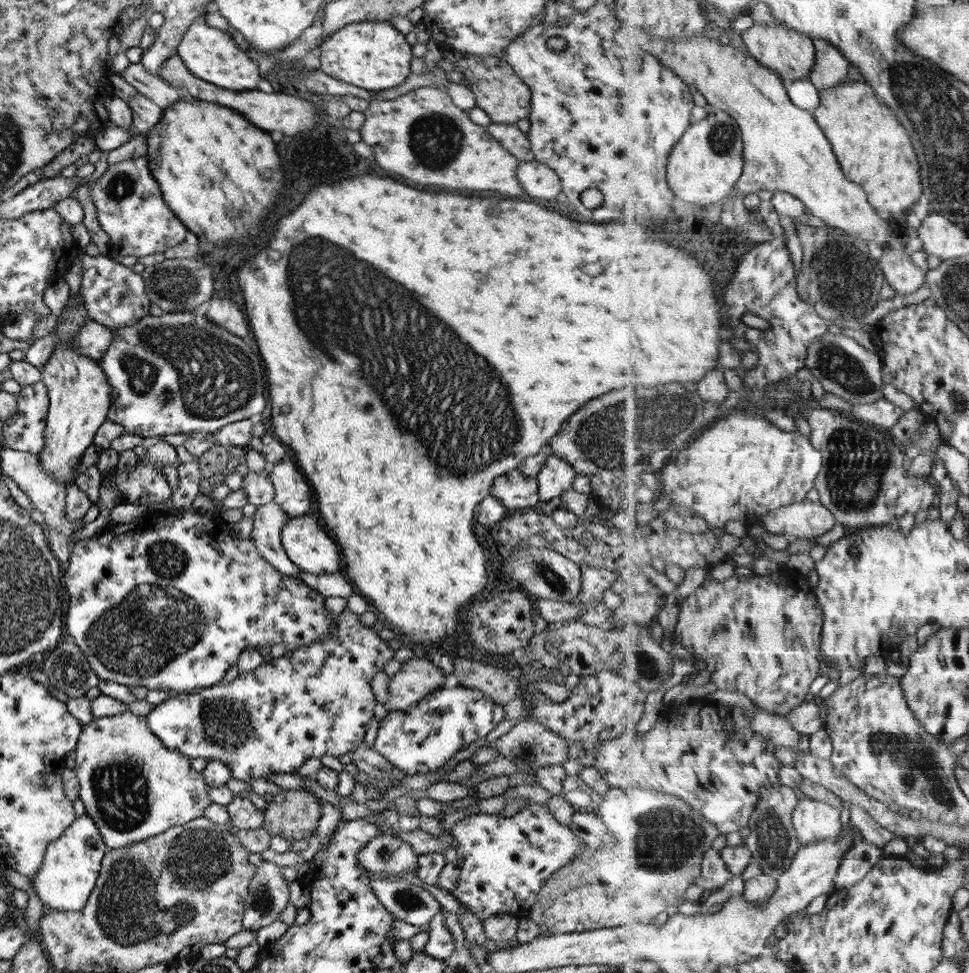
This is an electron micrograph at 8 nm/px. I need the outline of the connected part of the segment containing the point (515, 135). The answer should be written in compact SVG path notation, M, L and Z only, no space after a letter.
M489 123L486 126L487 132L495 142L499 142L509 154L513 154L519 161L533 161L534 156L530 149L530 142L526 133L521 132L514 124Z

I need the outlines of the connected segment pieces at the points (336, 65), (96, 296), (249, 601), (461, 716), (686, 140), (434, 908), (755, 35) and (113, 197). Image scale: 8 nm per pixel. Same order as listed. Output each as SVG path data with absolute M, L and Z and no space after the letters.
M357 21L337 29L317 48L321 72L334 80L376 93L400 85L410 74L410 47L402 33L387 21Z
M82 254L81 283L79 292L84 300L84 309L88 319L110 329L133 325L144 316L149 315L150 300L144 291L140 273L113 261L104 255L95 257Z
M192 509L183 510L183 514L167 516L167 520L163 520L163 524L161 524L161 526L139 526L136 522L129 524L111 523L104 531L91 536L90 538L79 540L73 545L73 550L71 550L71 553L69 554L68 565L63 572L62 582L65 590L67 591L66 595L69 598L62 620L63 634L66 639L70 639L75 646L79 647L81 653L83 653L83 655L87 658L87 664L91 667L91 671L95 673L95 676L98 676L99 680L103 681L109 680L109 682L116 682L117 684L125 684L128 686L143 686L143 688L147 688L147 690L165 690L165 692L183 692L183 690L196 691L206 689L221 681L227 669L238 662L239 654L241 654L241 652L245 649L255 648L255 646L271 646L271 644L279 644L279 642L281 642L281 644L285 644L287 649L308 647L317 639L330 637L334 633L335 625L334 622L332 622L332 616L334 614L325 610L323 605L325 598L319 595L319 593L311 591L311 589L309 589L309 587L307 587L307 585L305 585L305 583L303 583L302 580L299 580L296 576L289 577L288 575L280 574L276 569L273 569L267 562L265 562L265 560L261 559L261 554L257 553L257 550L253 547L253 543L251 543L250 538L237 539L237 537L233 535L232 524L225 523L222 521L221 516L214 513L201 514L199 511L194 511Z
M457 685L441 687L402 711L388 711L376 731L373 749L405 774L425 774L441 770L458 750L483 739L503 720L502 705L495 704L480 690Z
M720 109L693 123L685 131L668 160L669 188L678 199L707 206L707 204L714 205L715 202L724 202L734 192L745 168L741 134L741 127L735 118Z
M375 879L369 881L375 898L383 908L393 915L394 920L401 920L413 926L429 923L434 914L440 912L439 903L434 896L424 888L410 885L407 881L392 881L391 879Z
M775 17L774 25L753 25L742 35L742 41L751 56L766 68L773 69L785 82L811 80L813 68L817 66L817 48L813 38L795 32Z
M146 155L109 165L101 177L89 185L96 219L109 238L111 252L121 256L147 256L163 252L185 238L187 227L162 199L148 169Z

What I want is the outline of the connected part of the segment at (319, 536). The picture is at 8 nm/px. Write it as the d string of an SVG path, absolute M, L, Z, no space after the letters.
M308 515L287 520L281 528L280 542L289 561L303 573L327 575L341 571L333 537Z

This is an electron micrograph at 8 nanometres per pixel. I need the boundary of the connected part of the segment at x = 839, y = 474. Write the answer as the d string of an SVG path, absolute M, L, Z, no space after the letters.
M814 405L804 410L804 416L810 425L813 446L824 456L824 466L816 480L819 502L831 510L837 522L851 530L891 526L907 514L915 515L937 503L939 487L933 480L905 475L905 447L888 431Z

